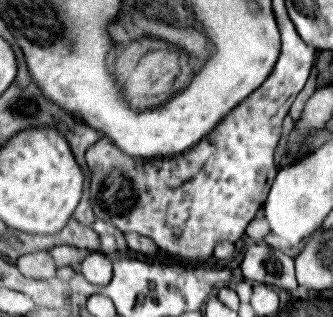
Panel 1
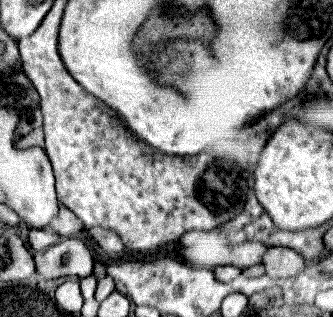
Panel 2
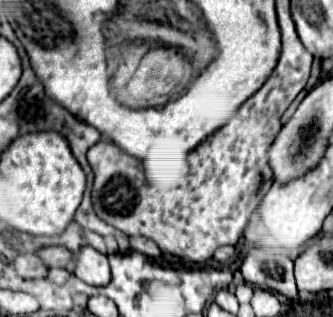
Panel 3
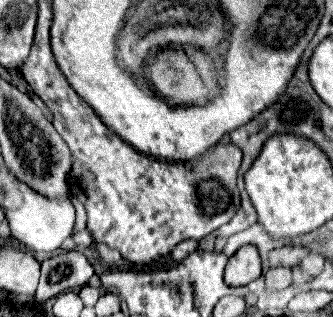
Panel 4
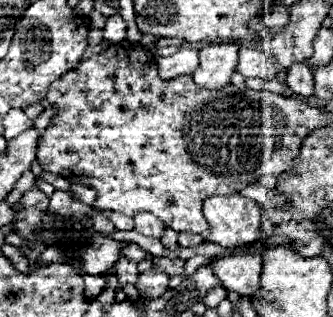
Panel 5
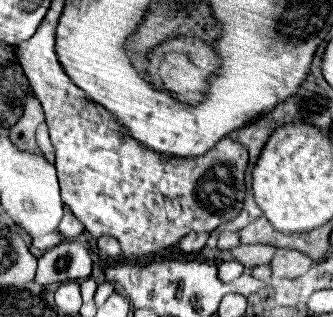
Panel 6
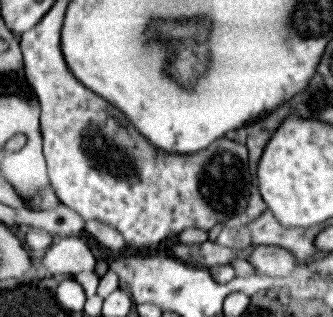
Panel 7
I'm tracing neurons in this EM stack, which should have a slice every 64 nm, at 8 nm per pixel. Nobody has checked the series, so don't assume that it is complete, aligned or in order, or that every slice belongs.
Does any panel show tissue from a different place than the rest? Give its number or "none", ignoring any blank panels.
5

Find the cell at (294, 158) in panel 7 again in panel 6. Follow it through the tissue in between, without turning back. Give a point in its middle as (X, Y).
(298, 179)

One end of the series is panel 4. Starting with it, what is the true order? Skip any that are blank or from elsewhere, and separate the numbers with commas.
4, 3, 1, 6, 2, 7

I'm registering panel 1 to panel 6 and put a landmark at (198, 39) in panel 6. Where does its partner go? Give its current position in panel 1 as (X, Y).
(134, 39)

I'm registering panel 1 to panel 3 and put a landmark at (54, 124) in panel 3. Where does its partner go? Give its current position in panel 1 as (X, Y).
(54, 124)

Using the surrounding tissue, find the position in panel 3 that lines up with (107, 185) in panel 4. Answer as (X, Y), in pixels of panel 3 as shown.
(225, 185)

